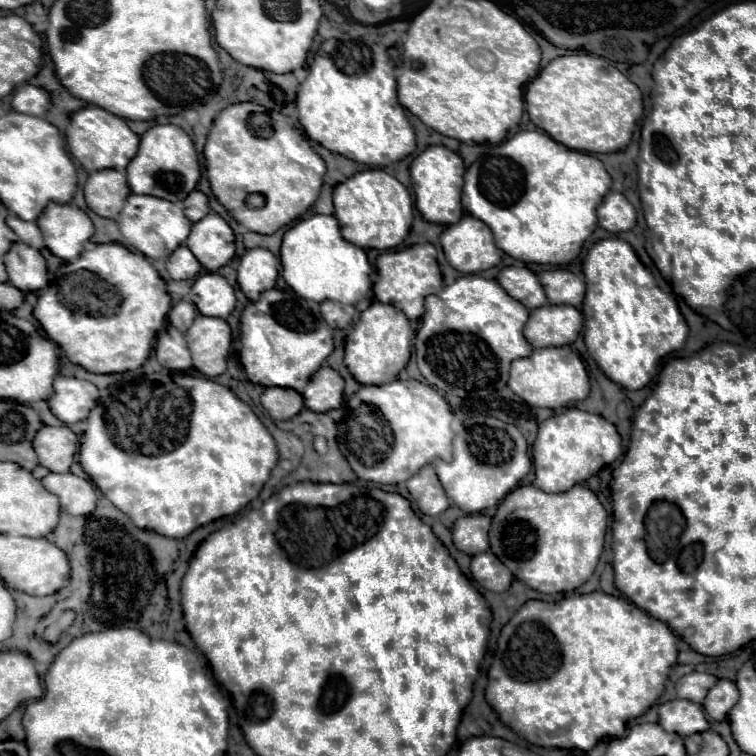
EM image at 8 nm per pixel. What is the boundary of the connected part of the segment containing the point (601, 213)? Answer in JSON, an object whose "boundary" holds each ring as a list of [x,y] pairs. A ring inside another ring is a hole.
{"boundary":[[[609,192],[605,196],[605,202],[597,208],[597,216],[599,226],[613,234],[627,232],[635,226],[635,208],[619,192]]]}

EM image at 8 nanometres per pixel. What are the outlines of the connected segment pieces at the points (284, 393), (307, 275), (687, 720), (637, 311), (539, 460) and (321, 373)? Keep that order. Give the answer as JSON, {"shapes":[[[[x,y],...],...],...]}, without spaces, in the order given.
{"shapes":[[[[265,388],[261,394],[261,404],[273,420],[291,420],[303,408],[303,398],[299,392],[289,388]]],[[[315,214],[289,228],[281,244],[281,264],[285,282],[305,300],[357,304],[371,288],[371,266],[367,262],[367,254],[359,246],[341,238],[339,222],[333,216]]],[[[671,700],[659,706],[659,726],[679,736],[705,732],[709,722],[699,704],[689,700]]],[[[621,238],[599,240],[583,260],[583,277],[587,284],[587,294],[583,301],[584,342],[589,356],[599,364],[609,380],[623,386],[625,390],[639,390],[649,384],[657,374],[659,362],[669,354],[679,350],[687,340],[687,324],[679,312],[673,294],[659,288],[651,271],[643,266],[631,248]]],[[[571,408],[563,414],[551,416],[539,426],[533,444],[535,486],[545,492],[565,492],[595,476],[603,466],[613,464],[621,456],[621,436],[617,428],[599,414]]],[[[321,368],[309,380],[309,386],[303,392],[305,406],[313,412],[327,412],[341,408],[343,404],[343,378],[333,368]]]]}

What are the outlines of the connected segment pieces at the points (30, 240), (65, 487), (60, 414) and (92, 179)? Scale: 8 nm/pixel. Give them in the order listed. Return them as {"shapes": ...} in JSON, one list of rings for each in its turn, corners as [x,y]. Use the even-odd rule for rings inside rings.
{"shapes":[[[[9,214],[7,226],[17,234],[17,238],[19,238],[23,244],[27,244],[27,246],[31,246],[31,248],[37,248],[37,250],[43,248],[41,230],[37,230],[37,224],[35,224],[35,222],[25,222],[25,220],[17,218],[15,214]]],[[[51,472],[41,482],[49,492],[53,492],[59,498],[61,510],[67,514],[73,514],[73,516],[89,514],[95,508],[95,502],[97,502],[95,486],[85,478],[79,478],[71,472],[65,472],[65,474]]],[[[57,376],[53,384],[55,392],[47,400],[51,412],[65,424],[85,420],[93,406],[99,402],[99,390],[95,384],[69,378],[69,376]]],[[[119,170],[91,172],[85,184],[87,206],[103,218],[115,218],[129,194],[131,190],[127,186],[127,178]]]]}

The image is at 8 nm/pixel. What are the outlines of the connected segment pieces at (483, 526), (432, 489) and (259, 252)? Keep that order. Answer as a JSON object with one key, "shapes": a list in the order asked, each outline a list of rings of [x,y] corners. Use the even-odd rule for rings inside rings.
{"shapes":[[[[467,514],[455,520],[453,526],[453,544],[457,550],[473,556],[489,550],[489,526],[491,518],[485,514]]],[[[423,466],[413,478],[409,478],[407,490],[415,498],[419,510],[427,516],[437,516],[451,506],[449,498],[445,498],[445,490],[441,490],[441,482],[431,466]]],[[[251,248],[240,258],[237,268],[237,283],[243,294],[257,302],[261,292],[275,286],[277,258],[265,248]]]]}

